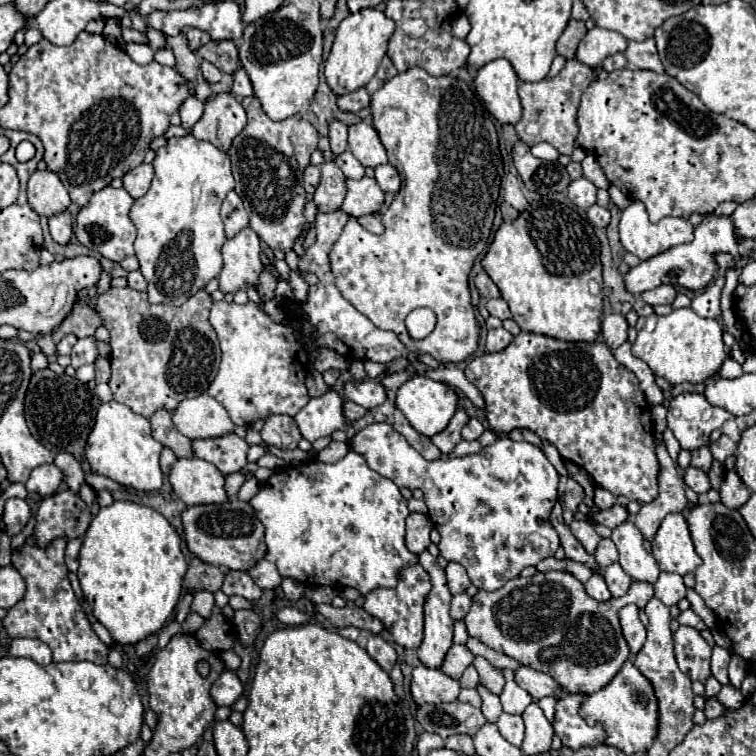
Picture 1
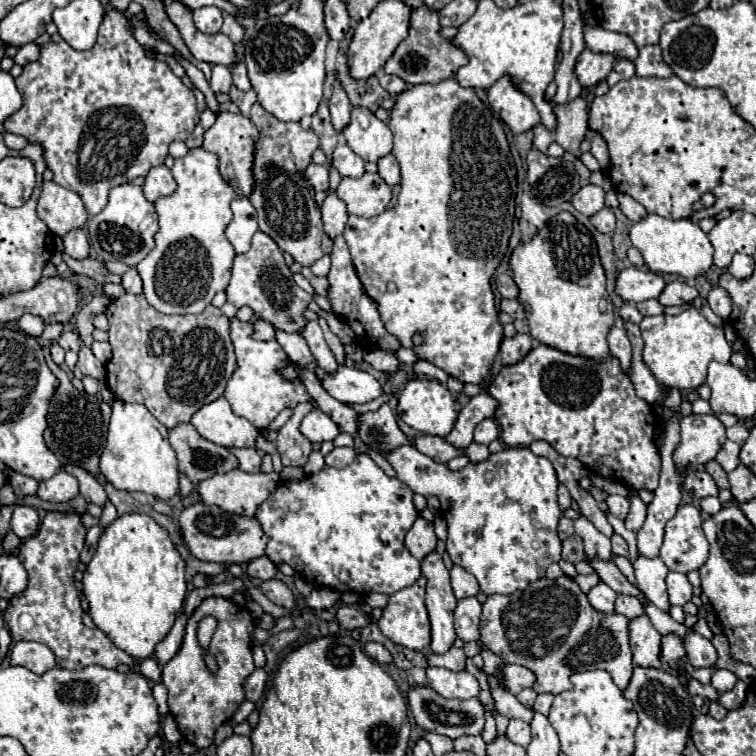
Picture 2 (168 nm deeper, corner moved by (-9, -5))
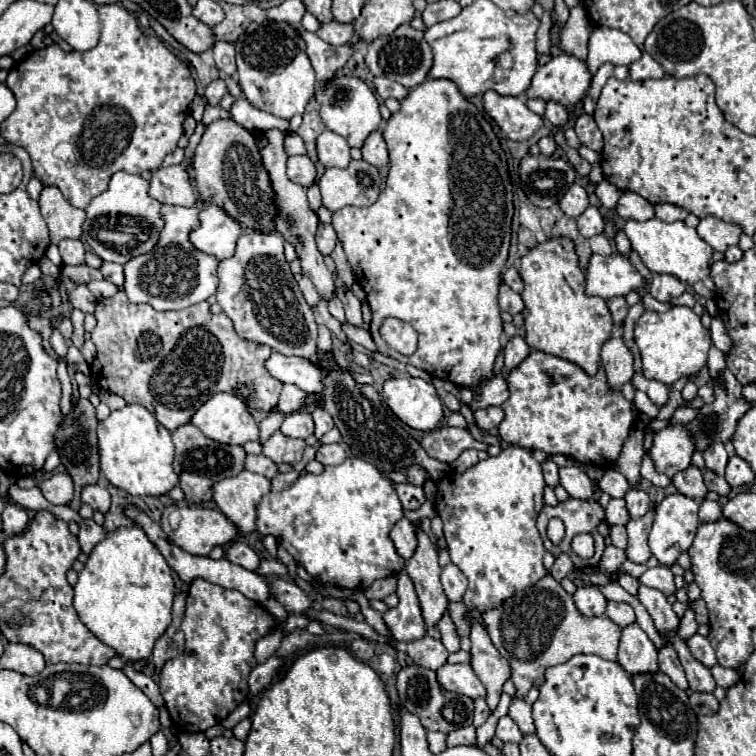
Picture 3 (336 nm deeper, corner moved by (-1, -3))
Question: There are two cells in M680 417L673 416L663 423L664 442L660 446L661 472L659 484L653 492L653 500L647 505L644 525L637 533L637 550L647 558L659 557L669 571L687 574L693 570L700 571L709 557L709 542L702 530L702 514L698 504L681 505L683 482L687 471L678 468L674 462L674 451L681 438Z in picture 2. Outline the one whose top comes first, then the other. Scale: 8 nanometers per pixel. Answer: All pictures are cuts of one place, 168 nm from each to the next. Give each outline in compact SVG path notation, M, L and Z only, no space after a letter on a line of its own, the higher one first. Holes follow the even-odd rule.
M673 416L667 422L663 423L664 442L660 446L659 454L661 456L661 472L659 476L659 484L653 492L653 500L647 505L647 516L644 525L637 533L637 550L642 556L647 558L659 557L660 548L664 541L665 526L668 521L675 516L678 507L682 502L683 482L687 471L678 468L674 462L674 451L678 448L681 438L680 417Z
M698 504L680 505L666 524L659 558L669 571L700 571L708 561L709 542L702 530L703 519Z

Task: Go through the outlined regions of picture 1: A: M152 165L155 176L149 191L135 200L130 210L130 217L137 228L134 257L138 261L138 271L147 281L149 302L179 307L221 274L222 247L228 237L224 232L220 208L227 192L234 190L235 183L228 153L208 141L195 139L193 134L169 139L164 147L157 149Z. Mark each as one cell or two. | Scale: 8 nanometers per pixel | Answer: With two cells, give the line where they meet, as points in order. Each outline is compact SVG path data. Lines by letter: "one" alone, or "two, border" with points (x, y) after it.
A: one

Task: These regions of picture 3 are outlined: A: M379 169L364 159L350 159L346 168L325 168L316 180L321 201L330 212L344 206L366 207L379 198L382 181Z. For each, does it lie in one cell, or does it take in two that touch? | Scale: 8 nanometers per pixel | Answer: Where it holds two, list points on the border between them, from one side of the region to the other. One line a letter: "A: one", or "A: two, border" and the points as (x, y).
A: one

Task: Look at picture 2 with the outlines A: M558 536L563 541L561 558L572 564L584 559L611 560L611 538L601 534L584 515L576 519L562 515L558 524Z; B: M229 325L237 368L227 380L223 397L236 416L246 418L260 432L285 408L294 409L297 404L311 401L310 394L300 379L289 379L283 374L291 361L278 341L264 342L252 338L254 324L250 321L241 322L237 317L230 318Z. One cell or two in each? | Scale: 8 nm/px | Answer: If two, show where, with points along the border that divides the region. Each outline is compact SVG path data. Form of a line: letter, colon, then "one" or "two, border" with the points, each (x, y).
A: two, border (563, 541), (569, 535), (576, 534), (583, 542), (585, 558)
B: one

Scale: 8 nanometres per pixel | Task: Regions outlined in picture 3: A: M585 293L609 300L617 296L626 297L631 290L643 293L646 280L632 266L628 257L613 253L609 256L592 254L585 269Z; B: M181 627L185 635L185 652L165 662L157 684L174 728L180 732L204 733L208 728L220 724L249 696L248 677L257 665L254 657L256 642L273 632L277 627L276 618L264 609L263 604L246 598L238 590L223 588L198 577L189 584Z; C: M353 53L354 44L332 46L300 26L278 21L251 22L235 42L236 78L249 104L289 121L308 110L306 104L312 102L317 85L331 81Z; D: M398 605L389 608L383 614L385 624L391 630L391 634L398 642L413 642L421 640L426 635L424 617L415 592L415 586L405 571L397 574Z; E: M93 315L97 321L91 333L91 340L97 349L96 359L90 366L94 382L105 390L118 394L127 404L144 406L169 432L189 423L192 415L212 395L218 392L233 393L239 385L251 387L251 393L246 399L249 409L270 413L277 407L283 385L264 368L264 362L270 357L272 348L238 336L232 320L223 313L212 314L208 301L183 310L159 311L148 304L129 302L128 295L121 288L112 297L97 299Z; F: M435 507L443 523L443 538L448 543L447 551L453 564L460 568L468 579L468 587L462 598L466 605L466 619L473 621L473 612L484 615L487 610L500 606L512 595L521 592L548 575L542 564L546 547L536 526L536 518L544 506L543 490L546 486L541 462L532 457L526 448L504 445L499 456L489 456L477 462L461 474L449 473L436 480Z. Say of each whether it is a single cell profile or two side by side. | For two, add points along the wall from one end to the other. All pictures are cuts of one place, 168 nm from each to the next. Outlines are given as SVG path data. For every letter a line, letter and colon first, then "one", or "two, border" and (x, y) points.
A: one
B: one
C: two, border (297, 27), (296, 31), (303, 40), (305, 53), (318, 83)
D: one
E: one
F: one

